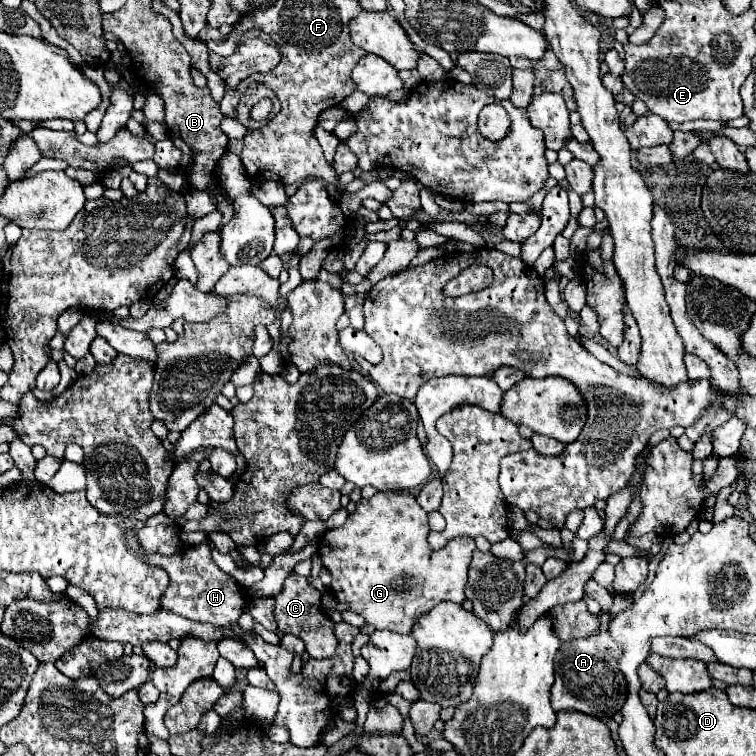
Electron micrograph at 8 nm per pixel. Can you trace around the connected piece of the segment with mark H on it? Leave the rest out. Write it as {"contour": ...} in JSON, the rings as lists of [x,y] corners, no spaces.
{"contour":[[[134,531],[126,533],[126,541],[128,541],[128,549],[136,557],[142,557],[144,563],[158,565],[168,573],[170,585],[160,599],[162,609],[172,611],[172,613],[186,617],[186,619],[192,619],[192,621],[210,623],[214,627],[228,627],[228,625],[236,623],[238,617],[244,613],[244,607],[248,603],[244,587],[240,587],[230,575],[226,575],[224,571],[218,569],[218,565],[214,563],[212,555],[210,555],[208,543],[200,543],[194,547],[182,547],[178,553],[164,557],[164,555],[142,553],[138,547],[138,539],[136,539]]]}

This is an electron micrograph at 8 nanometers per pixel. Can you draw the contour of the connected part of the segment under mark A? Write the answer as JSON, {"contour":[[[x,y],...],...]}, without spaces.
{"contour":[[[598,631],[588,639],[574,639],[562,643],[554,659],[556,681],[552,685],[552,707],[554,711],[576,709],[586,715],[600,719],[612,719],[614,713],[622,709],[626,699],[626,679],[618,671],[618,643],[614,643],[608,631]]]}

